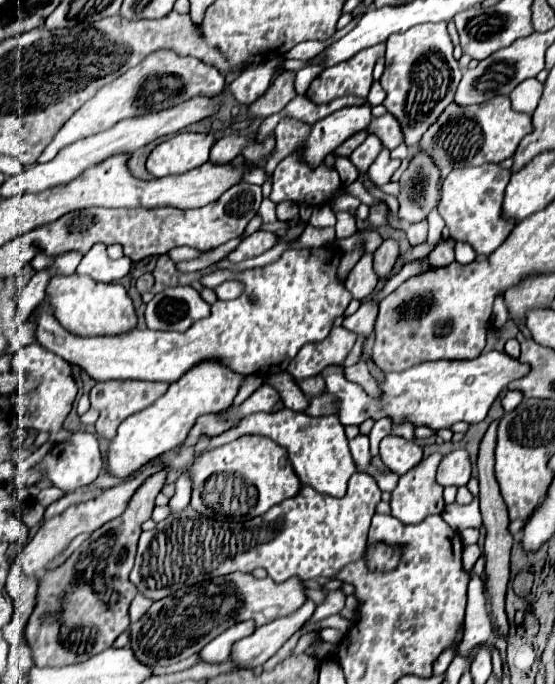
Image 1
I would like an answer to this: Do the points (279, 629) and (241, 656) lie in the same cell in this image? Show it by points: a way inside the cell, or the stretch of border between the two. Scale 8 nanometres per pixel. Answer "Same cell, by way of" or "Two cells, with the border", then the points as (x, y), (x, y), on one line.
Same cell, by way of (269, 639)

